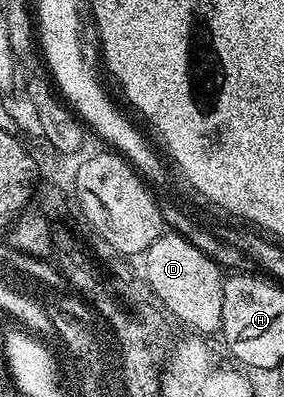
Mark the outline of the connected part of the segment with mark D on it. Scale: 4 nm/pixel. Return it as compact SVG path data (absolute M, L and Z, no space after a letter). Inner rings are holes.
M162 234L143 253L144 276L152 287L156 300L179 312L188 323L204 328L209 334L221 331L222 294L225 277L222 268L202 250L196 249L186 237L177 234Z

